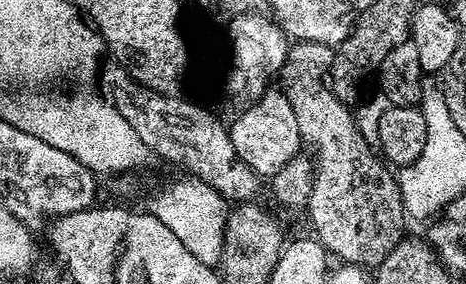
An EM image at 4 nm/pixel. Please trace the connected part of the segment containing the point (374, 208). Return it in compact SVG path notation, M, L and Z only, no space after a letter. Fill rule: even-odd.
M294 41L292 45L281 62L279 88L295 112L302 143L309 145L315 155L313 187L307 203L312 233L334 259L376 268L406 233L407 215L398 179L369 151L370 143L359 132L354 111L333 95L327 73L334 51L318 42Z

